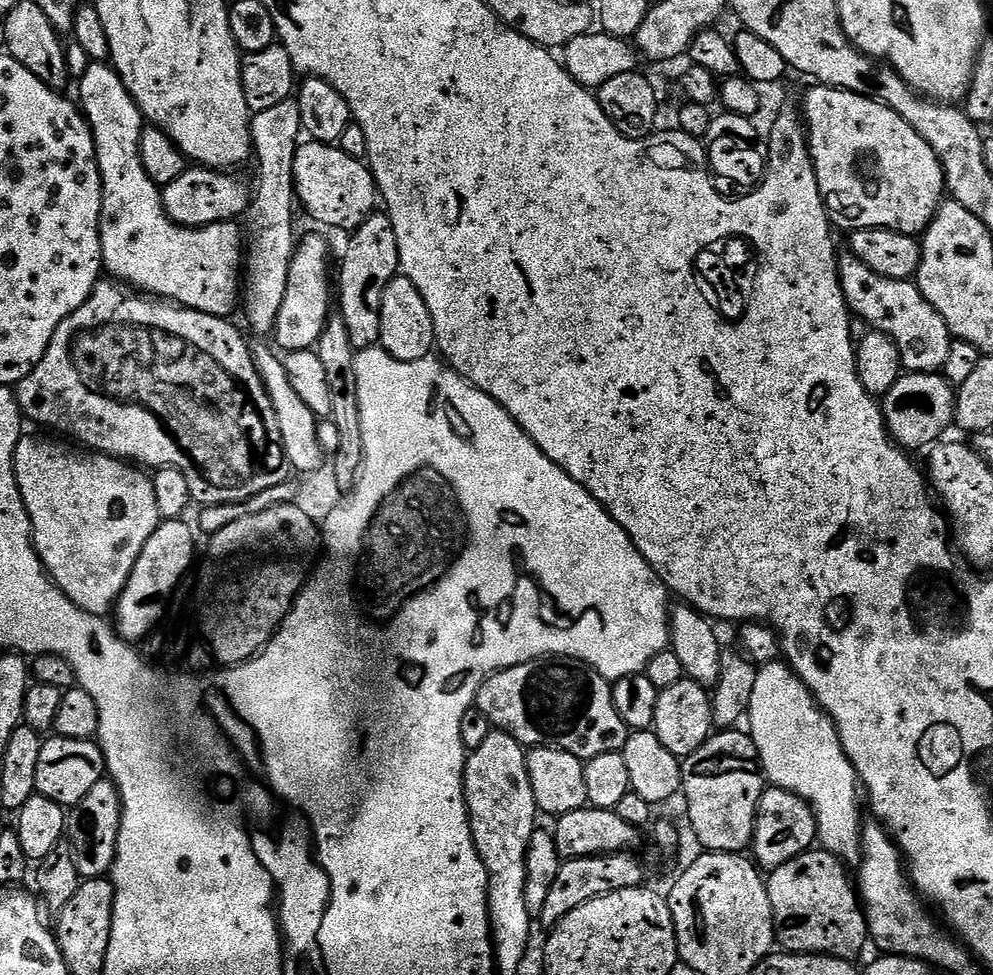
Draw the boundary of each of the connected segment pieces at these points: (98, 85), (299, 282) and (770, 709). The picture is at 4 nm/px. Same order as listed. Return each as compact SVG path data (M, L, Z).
M104 62L89 63L83 76L79 77L80 100L79 107L82 109L87 121L92 125L92 137L96 143L96 161L100 167L100 177L104 183L104 197L102 198L102 214L100 215L100 245L102 246L102 264L109 277L115 278L144 294L151 294L162 300L170 300L174 304L181 304L183 308L196 308L199 312L211 312L217 316L225 318L231 317L232 311L242 300L242 253L246 248L246 236L242 231L241 225L236 222L225 222L223 224L207 224L205 228L185 228L183 224L176 224L168 216L164 209L164 197L162 195L161 185L152 180L150 174L146 172L146 166L142 162L140 153L140 143L146 127L146 121L136 100L130 93L128 87L122 82L122 78L116 72L115 68Z
M310 234L295 247L289 266L288 286L276 320L273 337L284 352L313 349L327 324L330 309L330 248L320 234Z
M781 662L777 668L772 667L764 666L757 671L750 709L750 735L760 751L759 762L767 783L790 790L812 805L812 809L816 811L818 844L823 851L839 856L844 862L859 861L862 856L862 796L858 791L856 770L844 752L836 724L787 663Z

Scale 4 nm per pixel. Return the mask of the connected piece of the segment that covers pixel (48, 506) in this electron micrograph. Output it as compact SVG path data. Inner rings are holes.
M25 435L16 447L16 481L30 514L32 544L50 579L82 610L104 616L115 609L134 570L134 562L138 562L138 554L142 554L142 546L146 546L156 527L162 523L162 517L152 476L147 471L115 456L71 447L56 440L39 440L36 436Z

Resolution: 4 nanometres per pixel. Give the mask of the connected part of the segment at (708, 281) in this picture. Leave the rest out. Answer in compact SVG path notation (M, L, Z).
M724 232L724 236L708 240L703 257L692 256L695 264L688 264L688 268L698 268L701 260L702 275L696 275L696 288L704 288L704 308L712 308L712 316L720 308L720 320L724 324L744 324L744 316L752 308L752 296L756 296L756 284L764 276L764 248L748 232Z

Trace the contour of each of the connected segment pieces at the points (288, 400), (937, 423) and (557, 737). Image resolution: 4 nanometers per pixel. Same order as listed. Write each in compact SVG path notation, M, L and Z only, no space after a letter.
M256 348L256 368L260 371L262 382L268 391L272 408L276 411L278 426L282 430L284 455L289 465L293 464L300 474L305 474L321 468L326 464L326 453L318 438L318 417L312 413L310 406L298 398L294 386L290 386L290 374L286 374L283 359L275 356L268 348Z
M908 372L901 375L900 381L882 397L884 423L888 425L888 435L909 453L916 454L919 448L931 449L941 439L940 436L949 427L953 427L956 418L957 389L949 384L940 372Z
M554 656L545 659L543 663L533 662L500 669L481 686L475 707L486 714L493 729L508 732L518 743L561 748L585 762L593 760L598 754L623 752L630 735L629 726L620 717L620 709L616 707L609 680L602 678L602 674L595 672L589 664L571 660L568 656Z

